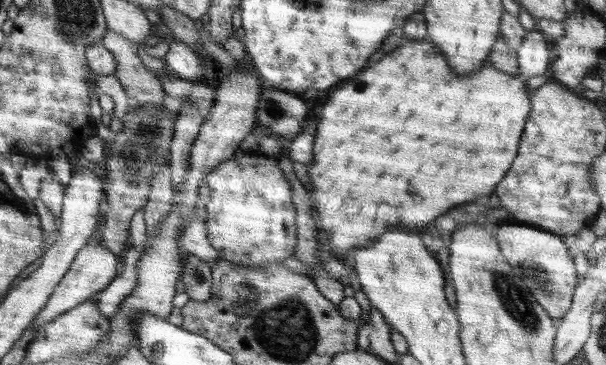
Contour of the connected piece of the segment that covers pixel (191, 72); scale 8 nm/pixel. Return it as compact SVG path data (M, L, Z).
M171 41L164 59L171 72L179 78L189 82L195 82L201 78L203 60L199 59L197 53L191 51L183 42Z

